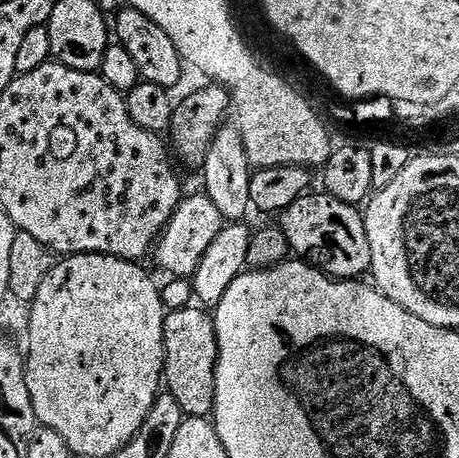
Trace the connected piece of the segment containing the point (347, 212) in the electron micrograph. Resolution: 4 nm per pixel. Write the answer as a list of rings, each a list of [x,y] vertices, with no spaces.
[[[311,192],[305,194],[296,204],[292,204],[280,215],[280,229],[284,236],[288,236],[291,251],[301,261],[313,266],[320,274],[330,280],[358,280],[370,269],[372,248],[368,248],[368,232],[363,211],[357,206],[349,206],[325,192]]]

